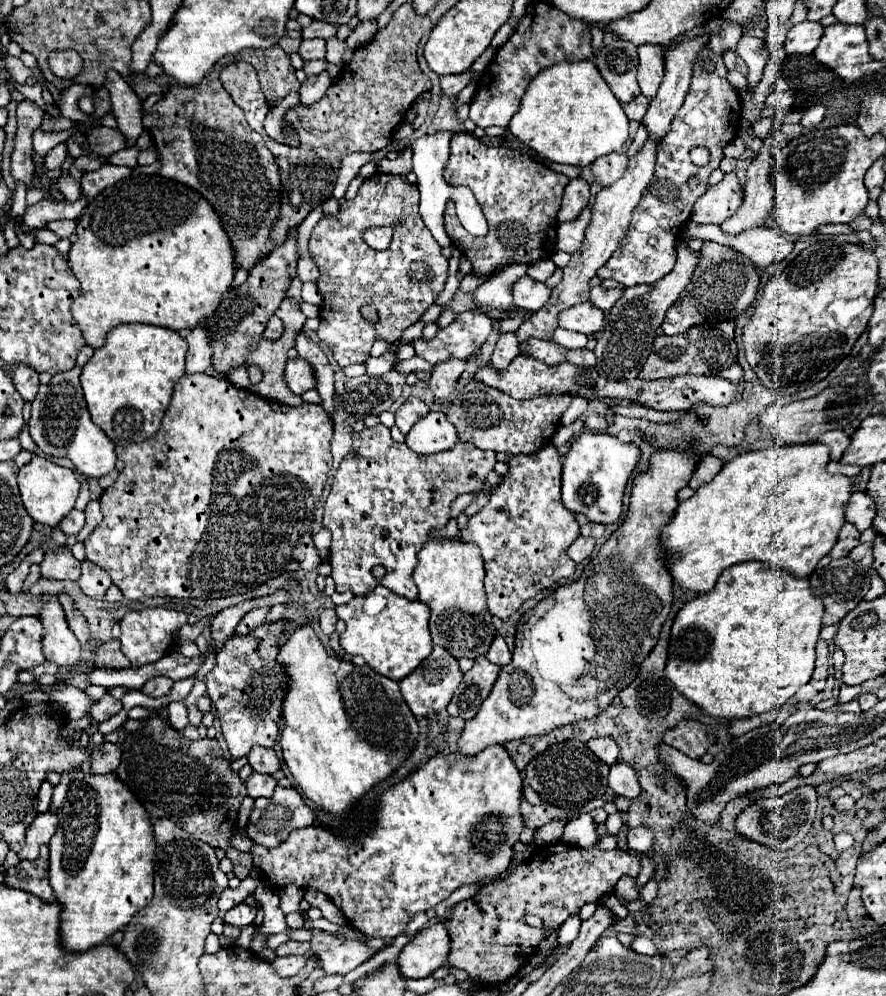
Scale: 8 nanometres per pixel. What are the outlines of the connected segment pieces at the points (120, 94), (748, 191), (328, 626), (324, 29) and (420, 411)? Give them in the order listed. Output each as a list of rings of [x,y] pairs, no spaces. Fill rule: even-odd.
[[[108,72],[106,76],[106,90],[110,92],[112,100],[112,114],[116,116],[118,130],[128,140],[128,148],[136,144],[138,136],[142,134],[142,102],[132,92],[132,88],[120,78],[116,72]]]
[[[774,131],[764,138],[764,146],[754,156],[748,168],[748,180],[744,186],[744,202],[734,216],[724,220],[720,228],[728,234],[740,234],[752,226],[762,226],[764,218],[774,206],[774,190],[770,182],[770,164],[773,162]]]
[[[328,608],[328,610],[324,610],[324,612],[320,614],[320,628],[322,628],[322,632],[324,632],[324,634],[328,634],[328,636],[330,636],[330,634],[334,632],[336,622],[338,622],[338,616],[336,616],[334,608]]]
[[[314,20],[310,26],[306,26],[302,30],[304,40],[308,40],[308,38],[324,38],[326,40],[326,38],[330,38],[334,34],[336,34],[336,26],[326,24],[326,22],[318,22],[318,20]]]
[[[410,396],[398,410],[396,410],[396,426],[400,428],[402,434],[408,434],[410,428],[424,418],[430,412],[430,408],[416,396]]]

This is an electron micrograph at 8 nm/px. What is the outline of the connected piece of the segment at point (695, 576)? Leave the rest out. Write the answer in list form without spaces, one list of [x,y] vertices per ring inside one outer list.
[[[818,442],[774,444],[766,450],[744,452],[724,464],[720,474],[700,486],[692,498],[678,504],[672,522],[662,532],[672,578],[686,590],[704,594],[712,590],[720,572],[732,564],[760,560],[796,576],[810,576],[816,564],[830,554],[844,520],[844,506],[854,492],[854,480],[844,474],[828,474],[830,448]]]

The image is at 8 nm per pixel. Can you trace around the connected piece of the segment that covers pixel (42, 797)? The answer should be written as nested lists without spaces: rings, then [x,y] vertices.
[[[44,782],[40,786],[40,794],[38,794],[38,812],[46,812],[50,808],[50,800],[52,800],[52,784]]]

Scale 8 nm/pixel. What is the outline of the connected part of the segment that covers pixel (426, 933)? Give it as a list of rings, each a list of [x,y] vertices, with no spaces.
[[[442,922],[420,930],[400,952],[398,968],[404,978],[426,978],[444,966],[450,952],[450,936]]]

